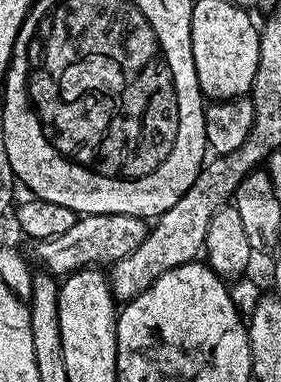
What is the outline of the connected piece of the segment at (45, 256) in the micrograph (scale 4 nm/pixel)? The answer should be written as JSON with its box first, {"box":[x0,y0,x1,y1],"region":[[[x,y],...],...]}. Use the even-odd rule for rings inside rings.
{"box":[33,214,148,278],"region":[[[92,214],[91,216],[79,215],[78,221],[72,226],[72,230],[67,230],[65,234],[60,234],[60,238],[51,240],[35,240],[33,259],[39,260],[41,267],[49,275],[55,278],[65,277],[67,274],[76,272],[80,268],[92,268],[95,266],[109,266],[120,262],[127,254],[132,254],[140,242],[144,242],[148,231],[148,224],[143,217],[133,216],[132,214]]]}

